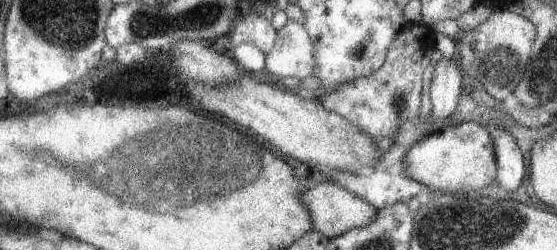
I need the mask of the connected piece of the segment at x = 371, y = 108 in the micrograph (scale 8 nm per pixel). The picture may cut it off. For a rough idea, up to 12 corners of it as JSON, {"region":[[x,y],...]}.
{"region":[[406,22],[381,66],[317,102],[374,140],[418,114],[437,41]]}

